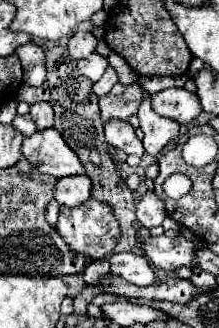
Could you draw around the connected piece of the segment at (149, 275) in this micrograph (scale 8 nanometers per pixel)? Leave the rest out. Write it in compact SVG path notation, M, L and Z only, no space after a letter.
M121 251L121 253L111 255L109 263L111 263L113 273L121 275L123 279L127 279L135 285L147 287L147 285L155 283L155 271L145 257L139 257L131 251Z

